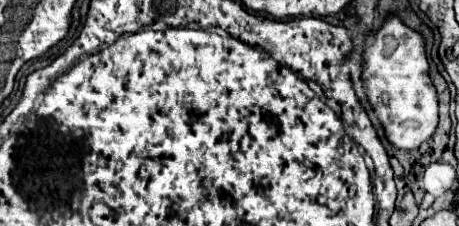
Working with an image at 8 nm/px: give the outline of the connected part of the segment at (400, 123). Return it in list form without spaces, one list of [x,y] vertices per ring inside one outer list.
[[[390,16],[366,42],[368,44],[362,54],[362,80],[368,88],[368,100],[384,126],[386,138],[402,150],[418,148],[438,126],[438,98],[428,76],[424,40],[418,32],[402,24],[400,18]]]

